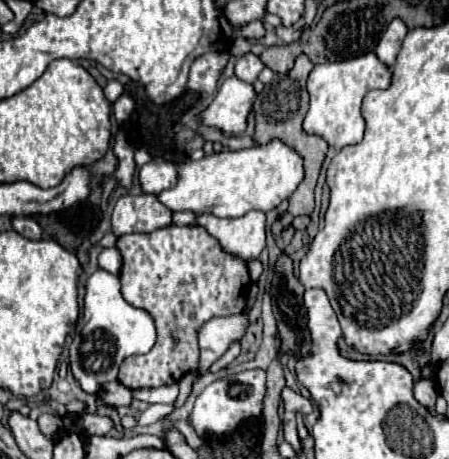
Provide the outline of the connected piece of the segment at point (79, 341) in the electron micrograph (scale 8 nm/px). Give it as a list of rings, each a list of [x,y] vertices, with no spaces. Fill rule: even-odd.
[[[97,270],[89,276],[87,284],[85,284],[85,298],[83,298],[83,320],[81,326],[69,346],[69,368],[75,376],[75,380],[79,382],[79,386],[83,388],[83,392],[87,394],[97,394],[107,382],[117,382],[117,374],[119,374],[119,366],[123,364],[123,360],[131,354],[143,354],[147,350],[151,350],[155,344],[155,324],[153,318],[141,310],[135,308],[131,304],[125,302],[125,298],[121,296],[121,284],[119,284],[119,276],[109,274],[105,270]]]

